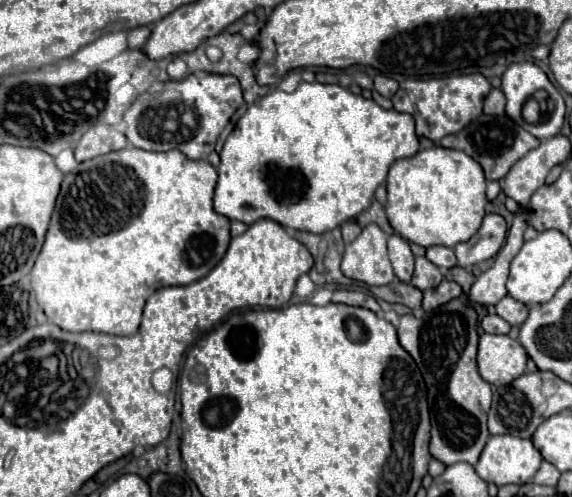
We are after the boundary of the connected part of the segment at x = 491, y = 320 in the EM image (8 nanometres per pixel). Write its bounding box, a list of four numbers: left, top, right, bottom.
[480,313,510,333]

